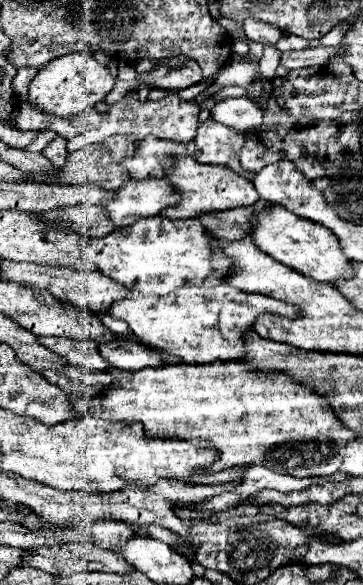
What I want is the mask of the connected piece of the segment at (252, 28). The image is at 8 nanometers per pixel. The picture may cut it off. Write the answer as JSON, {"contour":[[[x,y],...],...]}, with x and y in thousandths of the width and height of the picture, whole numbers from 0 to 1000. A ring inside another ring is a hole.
{"contour":[[[678,34],[672,51],[683,68],[716,72],[716,75],[760,75],[782,62],[771,48],[749,48],[749,41],[727,41],[716,34]]]}

